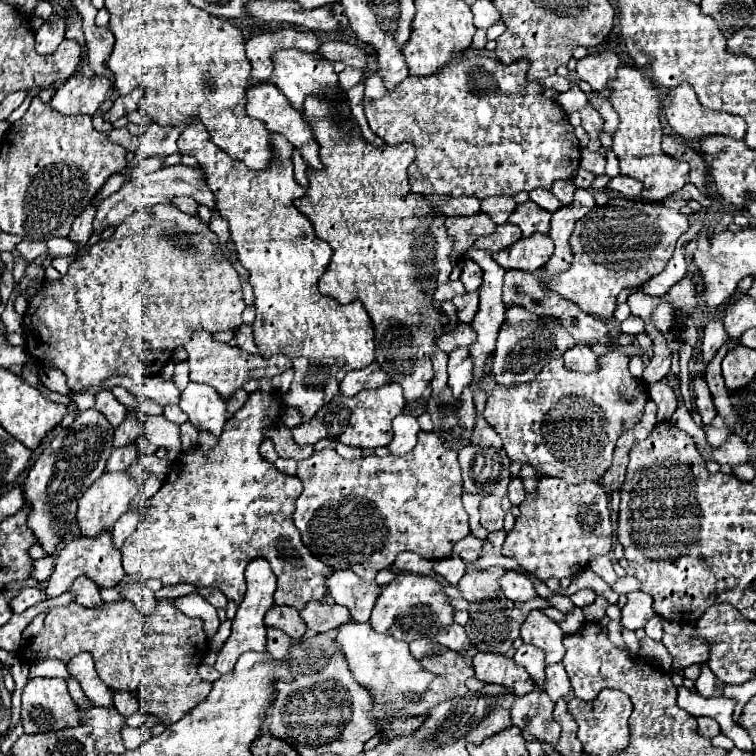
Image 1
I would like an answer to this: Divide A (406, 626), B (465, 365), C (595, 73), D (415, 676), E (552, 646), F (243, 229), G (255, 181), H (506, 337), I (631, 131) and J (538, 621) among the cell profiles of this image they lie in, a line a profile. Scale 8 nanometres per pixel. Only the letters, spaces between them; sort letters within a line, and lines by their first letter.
A
B
C
D
E J
F G
H
I

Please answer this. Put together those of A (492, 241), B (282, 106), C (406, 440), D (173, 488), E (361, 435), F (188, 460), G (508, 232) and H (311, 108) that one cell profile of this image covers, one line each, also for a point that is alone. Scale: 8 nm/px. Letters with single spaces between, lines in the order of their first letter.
A G
B
C
D F
E
H

